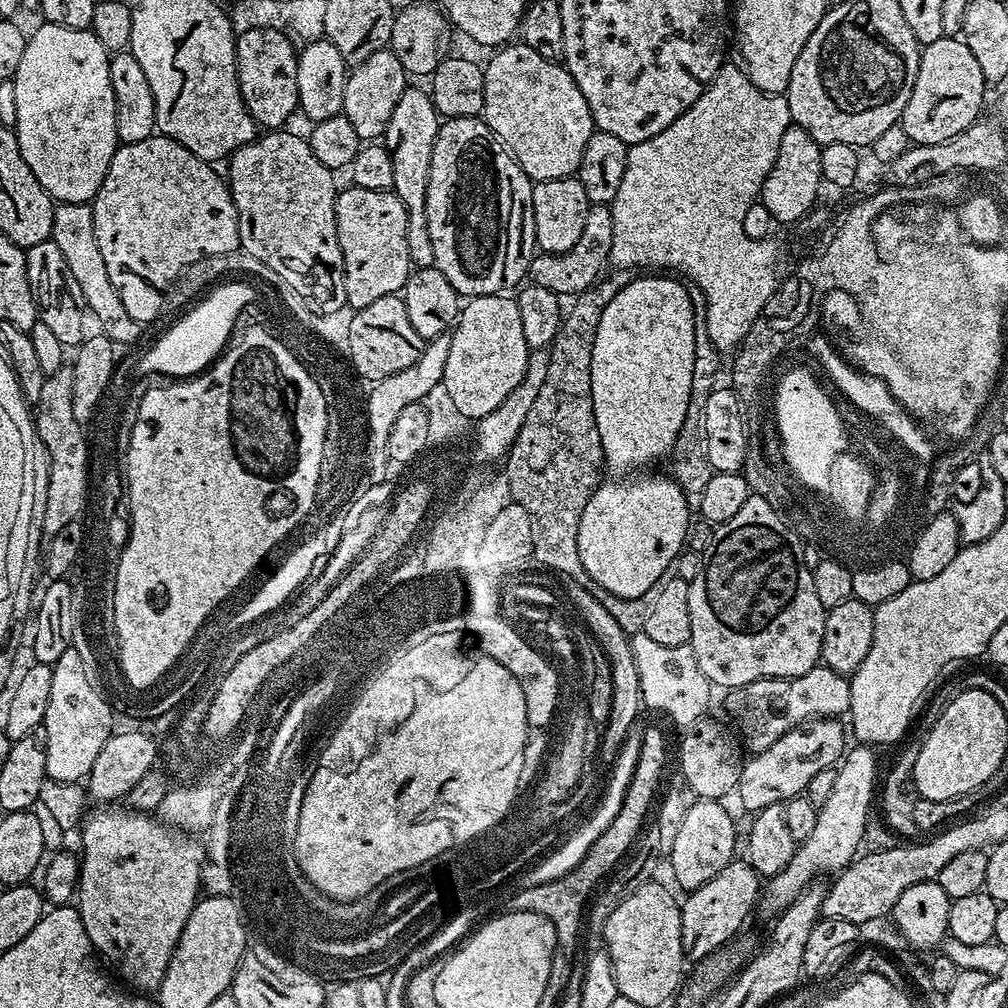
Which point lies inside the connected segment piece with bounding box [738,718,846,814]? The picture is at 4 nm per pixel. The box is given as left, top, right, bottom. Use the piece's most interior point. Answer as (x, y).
(774, 776)

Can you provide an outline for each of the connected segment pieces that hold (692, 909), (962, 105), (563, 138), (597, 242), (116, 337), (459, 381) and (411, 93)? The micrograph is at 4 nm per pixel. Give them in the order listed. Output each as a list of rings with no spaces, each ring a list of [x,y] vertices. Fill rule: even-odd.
[[[734,858],[717,876],[710,878],[710,882],[691,889],[685,896],[688,897],[680,904],[682,950],[685,961],[697,962],[741,935],[740,927],[758,908],[762,878],[748,865],[747,859]]]
[[[943,36],[938,42],[923,45],[918,78],[914,78],[914,90],[902,110],[899,127],[904,128],[913,145],[945,144],[954,134],[962,134],[976,123],[984,104],[984,89],[982,69],[969,46],[963,39]]]
[[[522,42],[509,43],[493,52],[496,53],[492,61],[483,65],[485,102],[482,119],[488,129],[504,143],[529,180],[535,182],[576,176],[582,162],[582,150],[586,150],[586,142],[590,142],[594,125],[590,106],[586,106],[586,98],[582,98],[582,90],[578,90],[568,69],[563,63],[542,58],[542,54],[530,50],[530,46]]]
[[[589,204],[586,226],[582,226],[582,238],[574,242],[568,252],[541,252],[528,260],[527,275],[531,283],[550,290],[561,298],[575,298],[605,275],[612,258],[614,246],[614,214],[607,204]]]
[[[91,203],[62,204],[54,207],[54,226],[52,227],[52,241],[62,250],[70,271],[82,289],[84,307],[94,319],[100,323],[99,331],[117,346],[132,344],[139,338],[142,326],[130,313],[126,306],[122,306],[122,298],[118,298],[118,290],[114,290],[114,282],[110,282],[110,274],[106,271],[106,262],[98,250],[98,241],[94,239],[94,214]]]
[[[511,295],[471,297],[461,307],[450,332],[450,355],[446,358],[443,381],[451,400],[472,422],[480,421],[483,416],[501,407],[510,392],[522,382],[527,372],[529,353],[526,334],[522,334],[522,317],[519,316],[518,306]]]
[[[405,87],[394,114],[386,126],[382,143],[392,155],[394,162],[394,186],[391,191],[406,206],[406,246],[409,261],[416,268],[430,268],[434,265],[434,246],[430,242],[430,230],[426,222],[426,186],[430,182],[430,158],[434,158],[434,142],[442,123],[431,95],[420,88]]]

